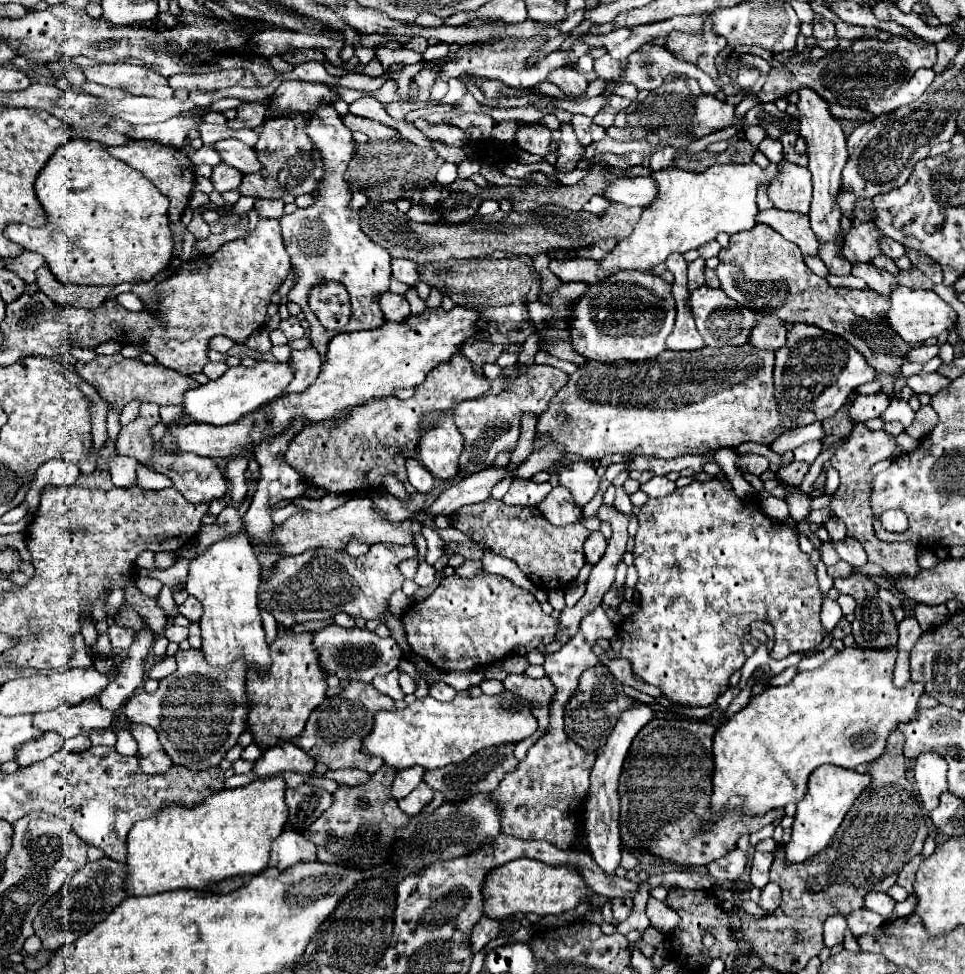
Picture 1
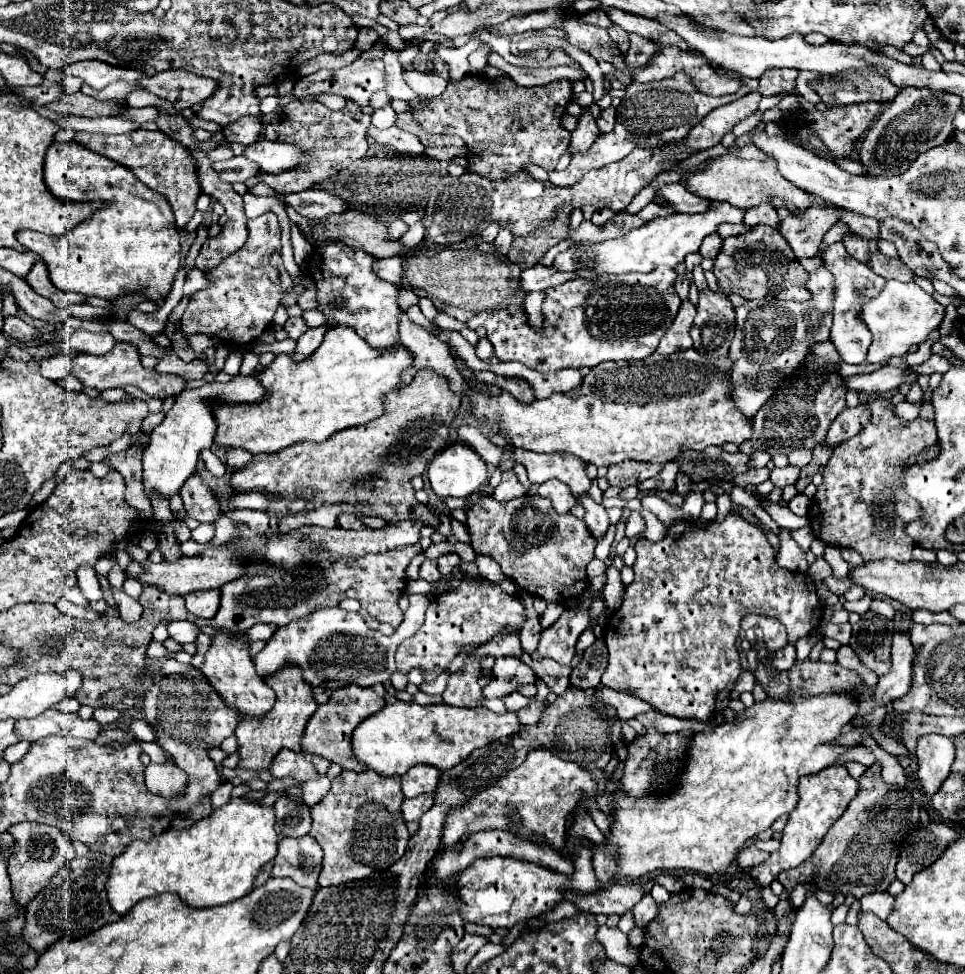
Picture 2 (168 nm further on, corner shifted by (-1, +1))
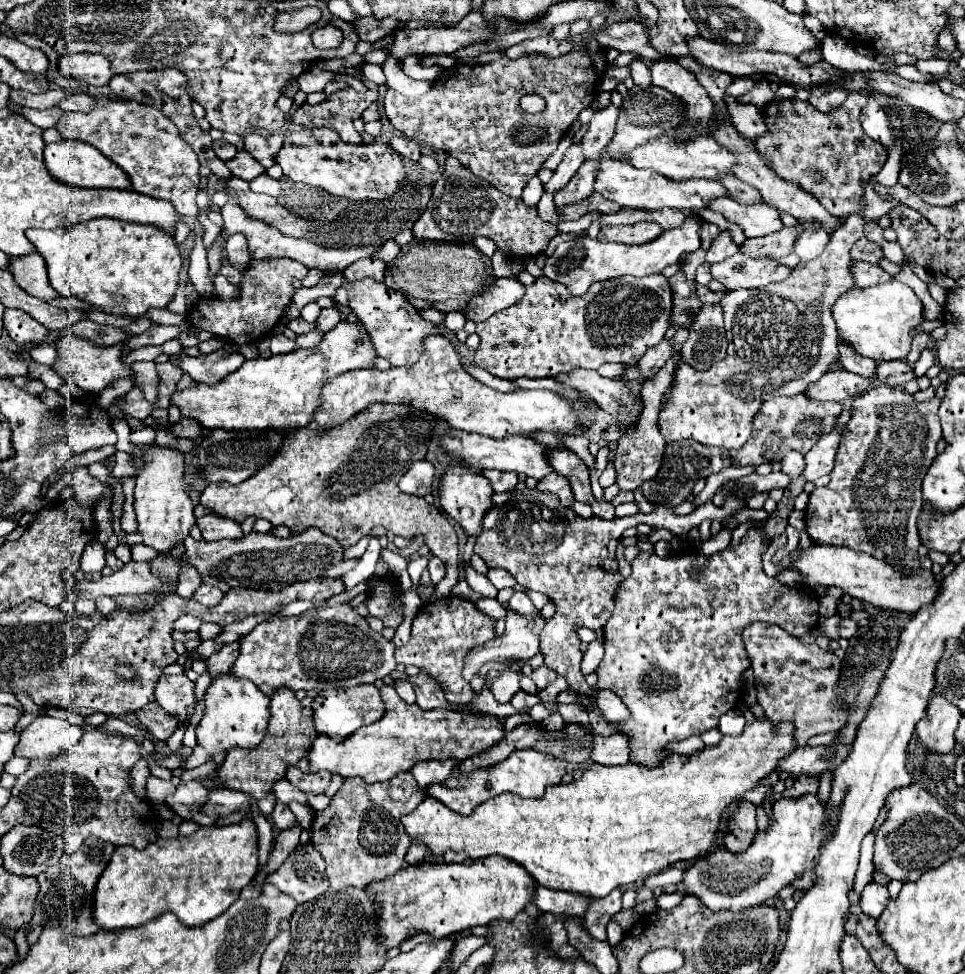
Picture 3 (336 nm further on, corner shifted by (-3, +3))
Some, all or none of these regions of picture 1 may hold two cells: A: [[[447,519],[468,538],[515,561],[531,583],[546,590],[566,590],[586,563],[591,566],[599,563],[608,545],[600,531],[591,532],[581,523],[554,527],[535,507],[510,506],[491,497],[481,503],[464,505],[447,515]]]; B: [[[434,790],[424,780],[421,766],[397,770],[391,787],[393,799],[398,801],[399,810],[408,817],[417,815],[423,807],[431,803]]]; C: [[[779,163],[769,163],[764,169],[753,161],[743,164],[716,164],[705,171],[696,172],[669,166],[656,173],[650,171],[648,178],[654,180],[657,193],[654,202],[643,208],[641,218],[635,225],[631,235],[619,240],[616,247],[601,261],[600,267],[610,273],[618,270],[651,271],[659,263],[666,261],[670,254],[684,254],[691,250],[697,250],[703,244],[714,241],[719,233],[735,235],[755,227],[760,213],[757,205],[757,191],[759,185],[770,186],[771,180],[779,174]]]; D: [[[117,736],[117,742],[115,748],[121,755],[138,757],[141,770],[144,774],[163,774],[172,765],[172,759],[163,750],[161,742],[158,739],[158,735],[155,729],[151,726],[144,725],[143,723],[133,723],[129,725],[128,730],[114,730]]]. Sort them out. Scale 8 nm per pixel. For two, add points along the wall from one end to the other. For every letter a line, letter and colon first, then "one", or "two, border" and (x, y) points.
A: two, border (592, 532), (583, 543), (583, 554), (586, 562)
B: two, border (423, 779), (413, 790), (398, 801)
C: one
D: two, border (128, 730), (138, 746), (136, 756)

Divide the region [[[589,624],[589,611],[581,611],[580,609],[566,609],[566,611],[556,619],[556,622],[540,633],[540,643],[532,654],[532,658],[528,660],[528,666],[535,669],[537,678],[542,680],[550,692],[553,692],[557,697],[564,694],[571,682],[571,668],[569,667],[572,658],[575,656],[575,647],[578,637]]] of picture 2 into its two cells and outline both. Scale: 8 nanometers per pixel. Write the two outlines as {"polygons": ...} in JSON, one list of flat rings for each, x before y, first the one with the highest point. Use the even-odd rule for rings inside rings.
{"polygons":[[[566,609,556,622,540,633,540,643,532,654,534,661,551,659,569,666,575,656,578,637,589,624,589,611]],[[533,658,528,660,528,666,535,669,537,678,542,680,550,688,550,692,553,692,557,697,569,689,569,685,571,685,569,681,571,668,569,666,560,665,551,659,534,661]]]}

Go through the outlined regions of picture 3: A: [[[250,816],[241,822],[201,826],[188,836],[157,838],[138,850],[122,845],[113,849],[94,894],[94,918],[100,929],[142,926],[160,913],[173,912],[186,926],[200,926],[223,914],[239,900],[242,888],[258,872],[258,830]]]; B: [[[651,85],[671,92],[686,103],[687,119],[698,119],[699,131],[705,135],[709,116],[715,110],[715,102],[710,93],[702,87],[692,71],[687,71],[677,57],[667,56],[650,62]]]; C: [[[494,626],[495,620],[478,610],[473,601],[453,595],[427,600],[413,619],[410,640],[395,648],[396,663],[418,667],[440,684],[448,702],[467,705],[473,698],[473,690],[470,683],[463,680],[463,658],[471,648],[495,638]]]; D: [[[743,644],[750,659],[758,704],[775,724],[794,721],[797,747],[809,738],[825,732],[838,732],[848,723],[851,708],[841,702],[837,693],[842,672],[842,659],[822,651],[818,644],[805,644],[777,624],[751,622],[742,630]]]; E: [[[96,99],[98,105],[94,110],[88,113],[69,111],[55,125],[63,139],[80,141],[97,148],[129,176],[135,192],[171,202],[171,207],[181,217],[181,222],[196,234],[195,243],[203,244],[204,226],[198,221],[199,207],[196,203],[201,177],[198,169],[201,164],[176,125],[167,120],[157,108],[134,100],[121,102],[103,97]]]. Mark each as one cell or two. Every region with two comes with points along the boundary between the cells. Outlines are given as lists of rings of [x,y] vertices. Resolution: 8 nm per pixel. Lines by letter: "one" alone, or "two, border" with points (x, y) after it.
A: one
B: one
C: one
D: one
E: one

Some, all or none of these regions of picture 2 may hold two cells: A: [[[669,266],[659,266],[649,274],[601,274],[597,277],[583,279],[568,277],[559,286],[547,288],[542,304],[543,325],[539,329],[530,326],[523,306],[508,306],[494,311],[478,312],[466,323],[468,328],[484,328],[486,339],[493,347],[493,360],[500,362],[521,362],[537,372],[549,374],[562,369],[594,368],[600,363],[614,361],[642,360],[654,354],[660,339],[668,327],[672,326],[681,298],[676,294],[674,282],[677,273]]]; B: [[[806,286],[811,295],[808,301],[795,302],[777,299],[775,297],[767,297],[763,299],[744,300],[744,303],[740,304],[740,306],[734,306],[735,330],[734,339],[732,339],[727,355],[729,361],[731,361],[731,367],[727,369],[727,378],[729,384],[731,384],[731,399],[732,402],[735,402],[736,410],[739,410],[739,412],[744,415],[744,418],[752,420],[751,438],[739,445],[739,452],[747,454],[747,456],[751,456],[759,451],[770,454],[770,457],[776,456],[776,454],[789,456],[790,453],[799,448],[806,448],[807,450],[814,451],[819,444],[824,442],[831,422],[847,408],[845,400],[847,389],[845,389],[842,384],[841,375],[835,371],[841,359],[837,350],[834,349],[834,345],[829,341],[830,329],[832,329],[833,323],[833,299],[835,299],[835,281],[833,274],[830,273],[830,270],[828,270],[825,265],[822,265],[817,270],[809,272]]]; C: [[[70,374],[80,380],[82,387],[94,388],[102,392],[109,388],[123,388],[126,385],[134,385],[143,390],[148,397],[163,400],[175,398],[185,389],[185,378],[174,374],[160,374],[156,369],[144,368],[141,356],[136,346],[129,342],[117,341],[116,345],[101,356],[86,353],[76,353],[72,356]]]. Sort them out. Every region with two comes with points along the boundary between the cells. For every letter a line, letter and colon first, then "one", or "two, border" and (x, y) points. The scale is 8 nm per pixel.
A: one
B: two, border (828, 341), (818, 342), (807, 351), (800, 364), (780, 383), (757, 410), (752, 420)
C: one

